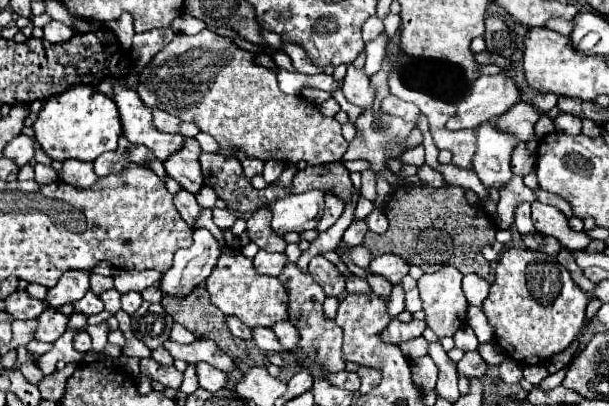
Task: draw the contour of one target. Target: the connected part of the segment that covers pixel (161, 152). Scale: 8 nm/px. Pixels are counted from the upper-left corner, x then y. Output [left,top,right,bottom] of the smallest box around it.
[115,83,185,161]

